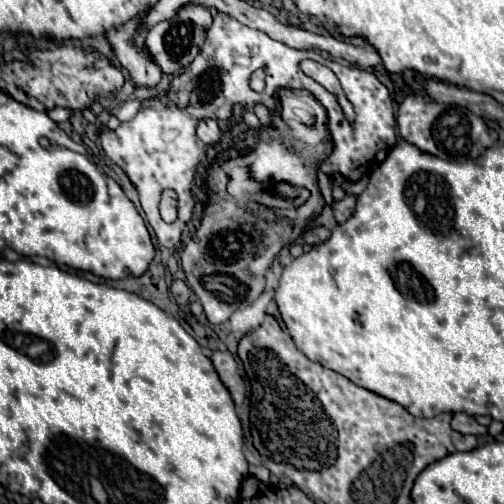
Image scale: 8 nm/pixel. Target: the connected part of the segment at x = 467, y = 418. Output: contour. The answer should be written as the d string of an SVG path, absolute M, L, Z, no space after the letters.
M466 412L454 414L454 418L452 418L452 428L458 430L458 432L462 432L462 434L476 434L476 436L488 434L488 428L482 426L482 424L478 424L476 418L470 416L470 414L466 414Z

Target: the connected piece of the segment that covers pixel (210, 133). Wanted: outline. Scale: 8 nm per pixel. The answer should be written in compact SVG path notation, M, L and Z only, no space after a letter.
M202 120L202 122L198 122L198 138L206 146L212 148L212 146L216 146L224 138L224 132L222 132L222 128L214 120Z

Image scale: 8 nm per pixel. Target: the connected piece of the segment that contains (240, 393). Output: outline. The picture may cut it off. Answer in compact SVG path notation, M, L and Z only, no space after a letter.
M212 352L210 360L212 360L222 384L228 388L234 404L240 406L244 400L244 382L236 372L236 360L232 358L230 352Z

